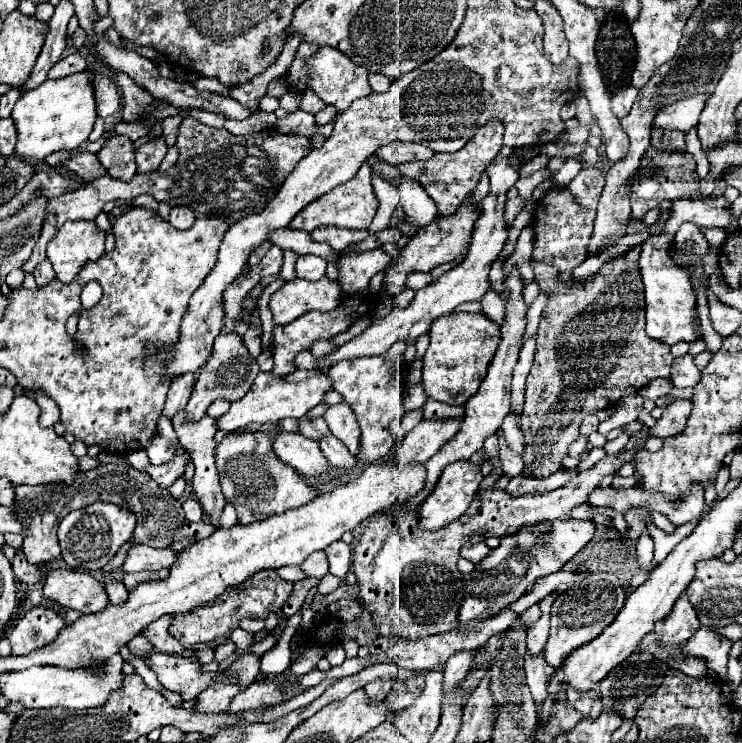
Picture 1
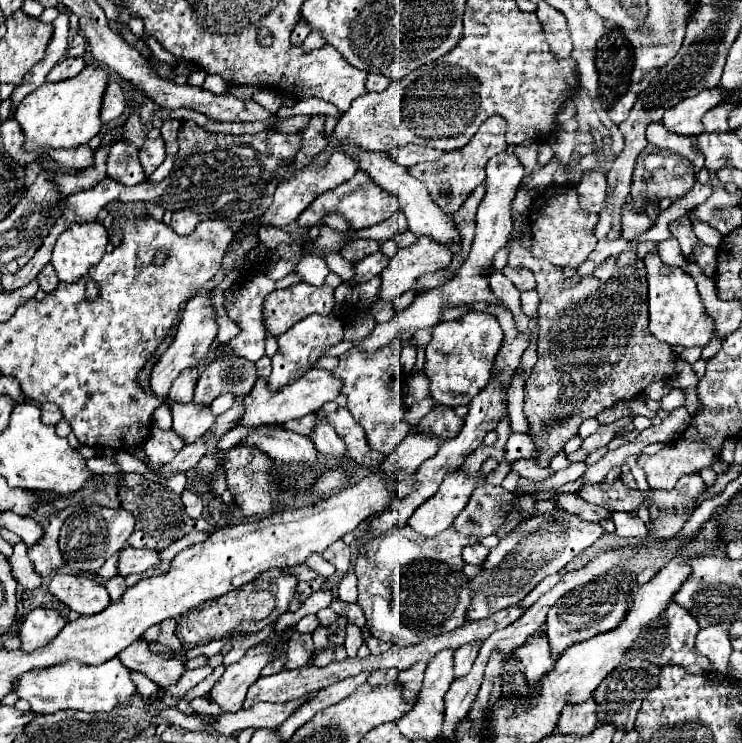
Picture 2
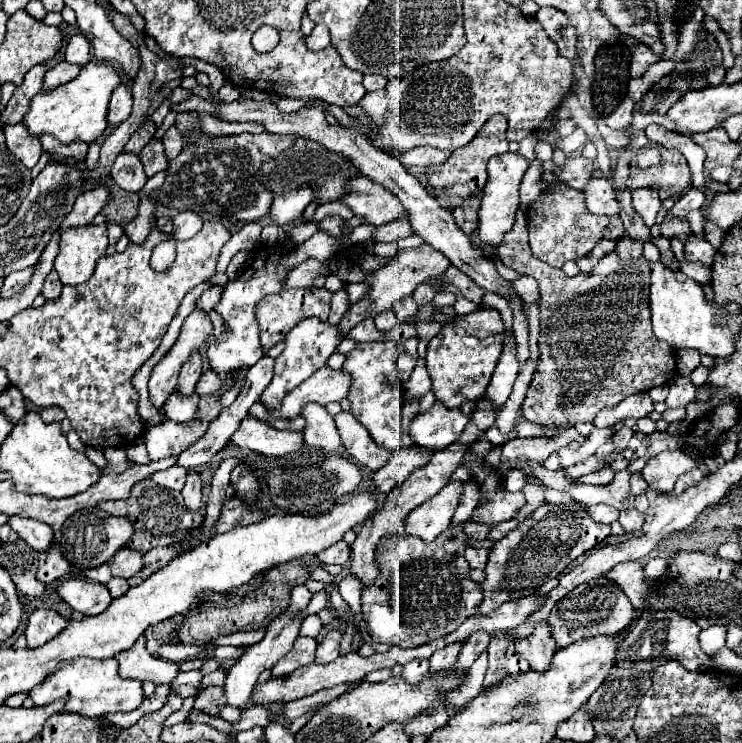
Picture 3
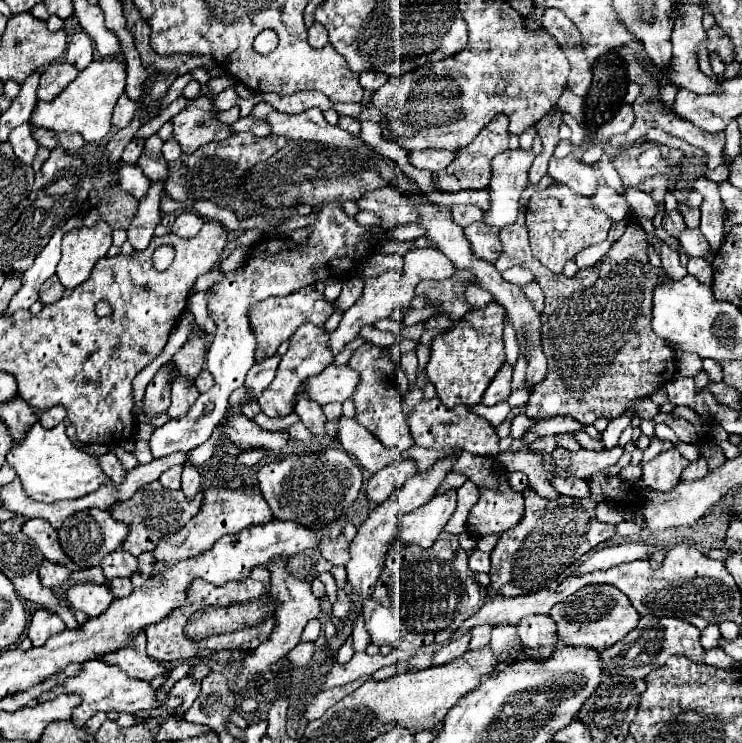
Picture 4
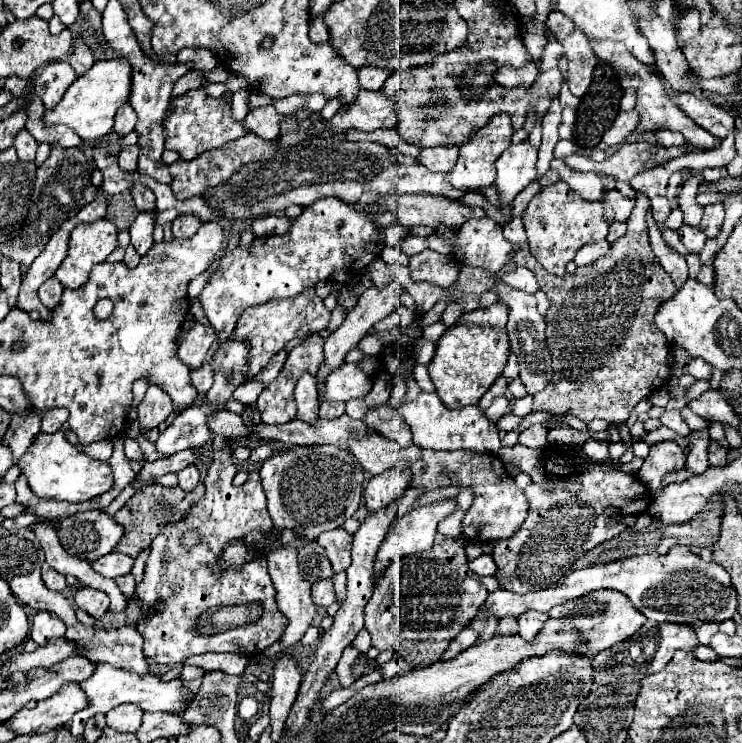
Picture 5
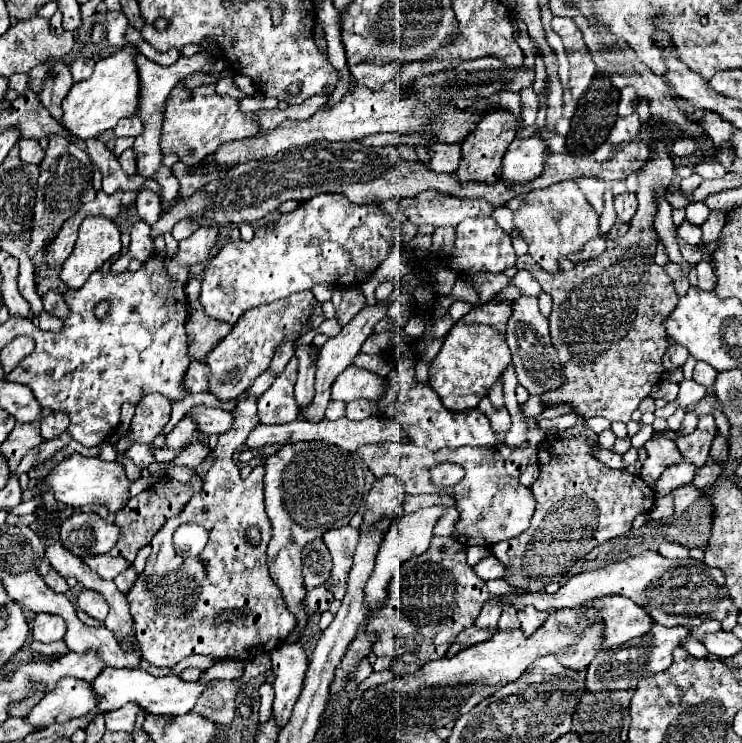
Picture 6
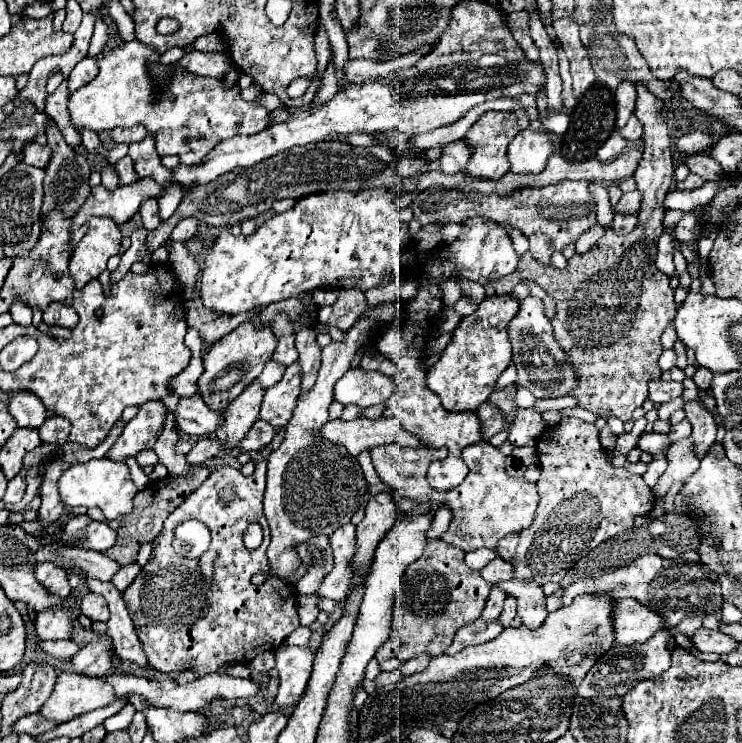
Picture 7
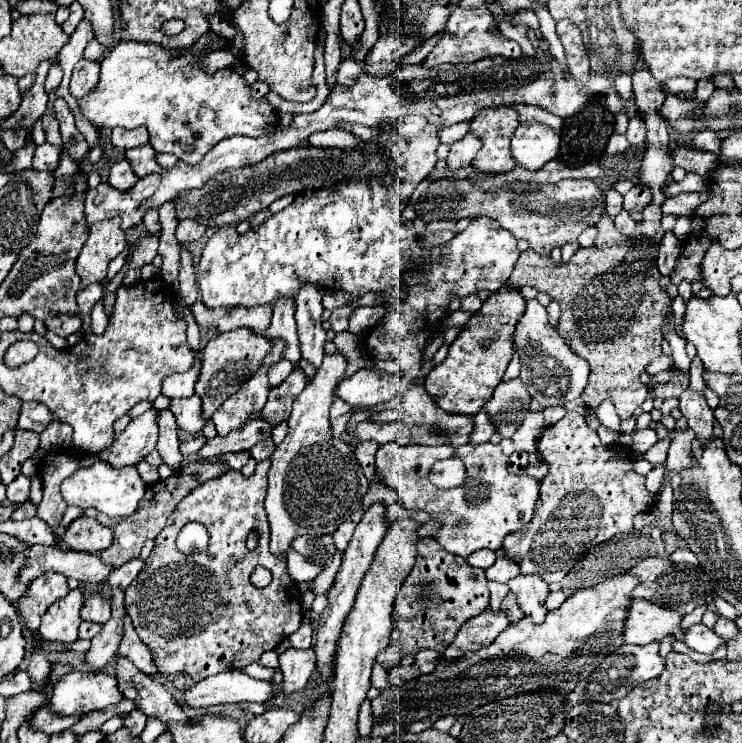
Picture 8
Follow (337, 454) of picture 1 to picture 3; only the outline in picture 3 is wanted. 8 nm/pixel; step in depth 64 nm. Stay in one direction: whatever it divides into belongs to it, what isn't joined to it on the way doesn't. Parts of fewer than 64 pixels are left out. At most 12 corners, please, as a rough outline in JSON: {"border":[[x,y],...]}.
{"border":[[320,404],[302,408],[310,448],[338,452],[342,440]]}

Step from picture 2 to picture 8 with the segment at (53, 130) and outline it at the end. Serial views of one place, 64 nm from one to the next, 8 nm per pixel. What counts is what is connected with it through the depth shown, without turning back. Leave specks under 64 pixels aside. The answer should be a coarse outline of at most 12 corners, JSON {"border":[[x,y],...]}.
{"border":[[120,42],[78,108],[196,164],[278,126],[234,70]]}

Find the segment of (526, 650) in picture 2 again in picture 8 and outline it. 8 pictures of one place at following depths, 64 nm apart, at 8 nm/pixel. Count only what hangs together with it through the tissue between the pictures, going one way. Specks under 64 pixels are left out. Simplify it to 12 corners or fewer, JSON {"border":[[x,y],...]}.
{"border":[[536,576],[508,582],[532,624],[546,618],[548,584]]}

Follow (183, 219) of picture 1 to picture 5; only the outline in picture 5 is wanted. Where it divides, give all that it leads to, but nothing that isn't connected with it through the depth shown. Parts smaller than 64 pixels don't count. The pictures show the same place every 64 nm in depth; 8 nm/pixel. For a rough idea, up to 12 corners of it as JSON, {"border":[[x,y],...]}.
{"border":[[182,214],[172,222],[176,238],[190,238],[202,226],[192,214]]}

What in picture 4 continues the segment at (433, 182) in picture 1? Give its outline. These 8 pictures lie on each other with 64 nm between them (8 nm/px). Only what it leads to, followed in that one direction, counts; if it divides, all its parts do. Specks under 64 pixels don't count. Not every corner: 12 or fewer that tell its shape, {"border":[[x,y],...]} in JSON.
{"border":[[498,114],[434,174],[442,192],[480,190],[490,162],[508,150],[508,116]]}

